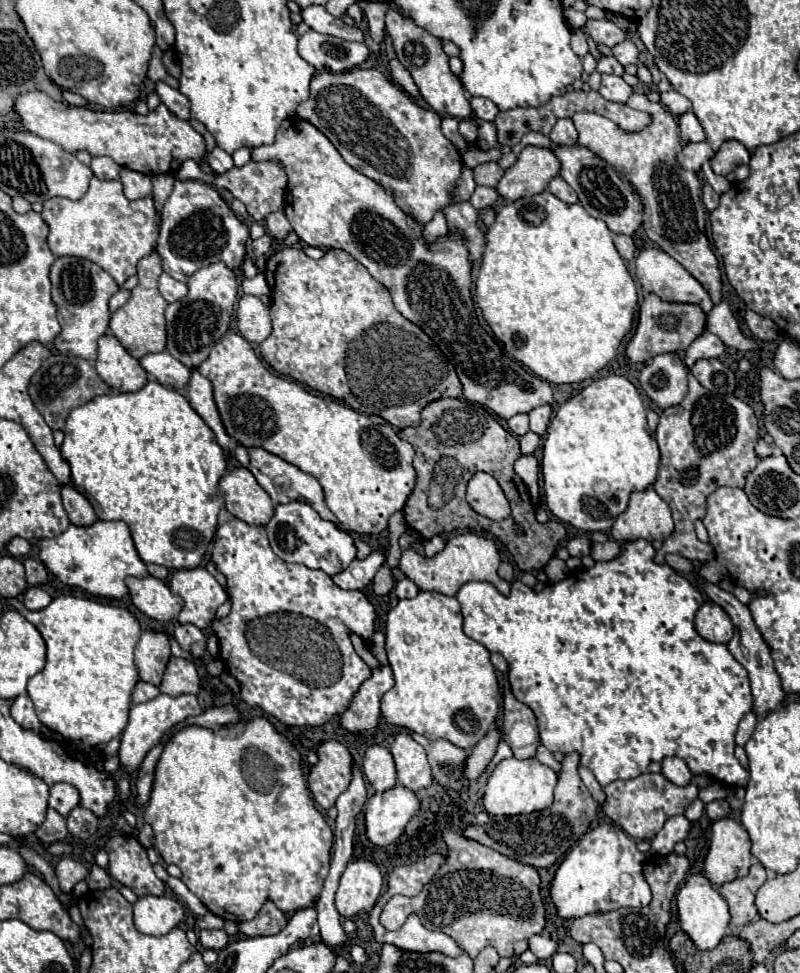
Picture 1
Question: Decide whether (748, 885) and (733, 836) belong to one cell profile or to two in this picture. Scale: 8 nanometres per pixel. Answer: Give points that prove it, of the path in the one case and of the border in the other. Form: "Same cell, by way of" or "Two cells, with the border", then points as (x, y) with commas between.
Two cells, with the border (718, 889), (723, 884), (731, 882), (731, 880), (746, 876), (754, 861)

